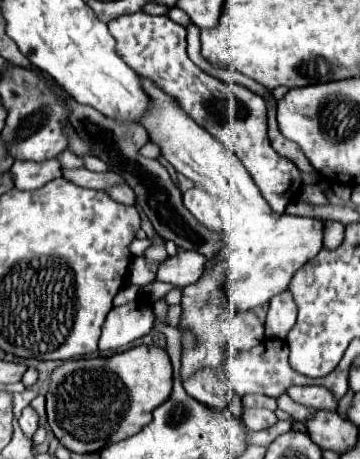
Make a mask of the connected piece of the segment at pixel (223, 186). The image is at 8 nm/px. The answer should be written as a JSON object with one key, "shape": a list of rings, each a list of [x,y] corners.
{"shape":[[[143,78],[143,88],[151,96],[151,106],[153,112],[145,116],[145,128],[155,144],[159,144],[163,158],[183,176],[193,180],[194,187],[199,186],[207,190],[219,206],[219,216],[221,216],[221,232],[225,233],[229,239],[223,258],[227,262],[227,300],[233,312],[249,312],[257,306],[267,304],[273,296],[281,294],[287,286],[295,270],[299,270],[305,262],[309,262],[323,246],[323,222],[317,218],[307,218],[307,216],[291,216],[291,214],[277,214],[269,208],[269,204],[263,200],[259,188],[253,184],[249,172],[245,166],[223,148],[219,140],[215,140],[205,128],[197,126],[163,90],[159,90],[151,80]]]}

